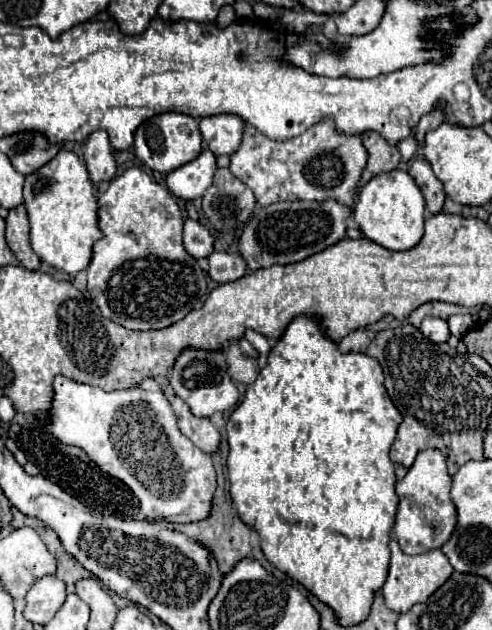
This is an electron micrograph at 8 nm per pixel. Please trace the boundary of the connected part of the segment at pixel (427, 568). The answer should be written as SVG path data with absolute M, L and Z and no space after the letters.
M391 540L389 542L389 548L391 548L391 566L389 566L389 574L387 574L387 580L381 588L383 592L383 600L385 604L393 610L393 612L407 612L413 604L417 602L425 602L453 572L453 566L449 562L449 558L437 548L437 550L429 550L425 554L419 554L419 556L409 556L405 554L397 540Z

